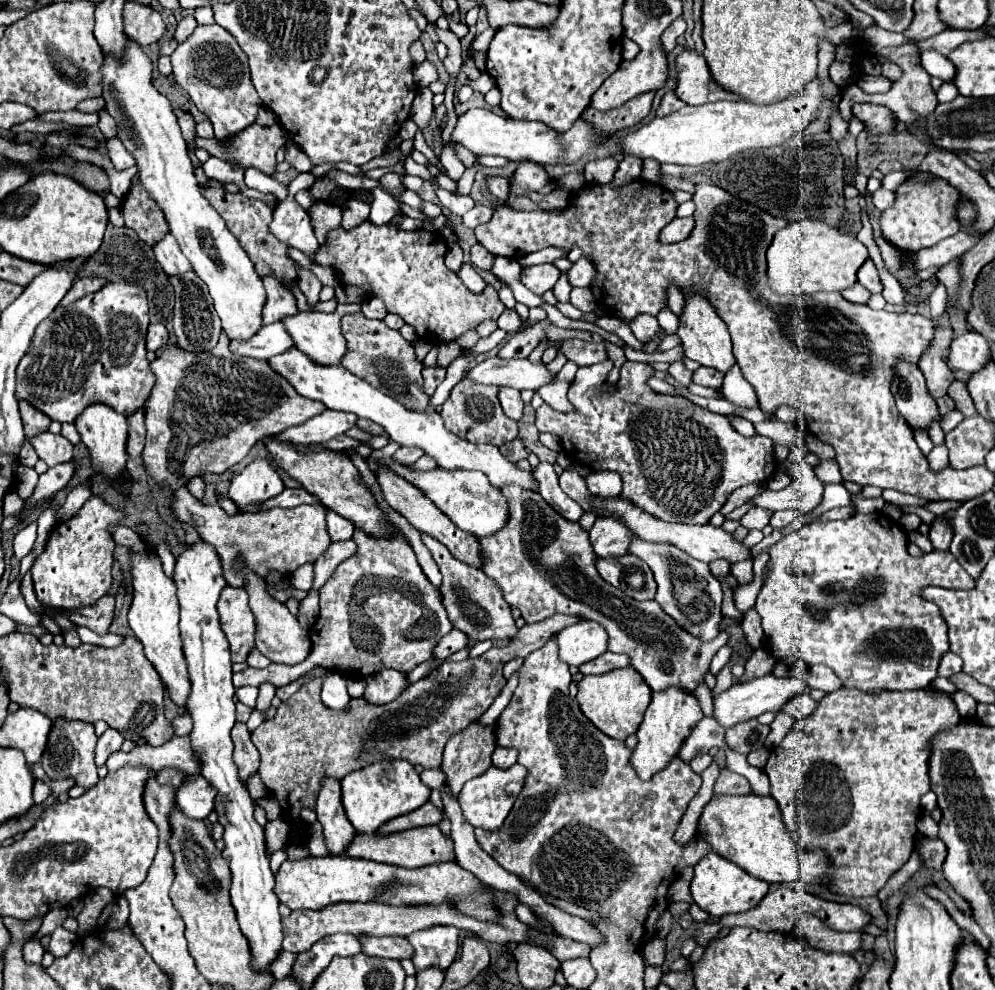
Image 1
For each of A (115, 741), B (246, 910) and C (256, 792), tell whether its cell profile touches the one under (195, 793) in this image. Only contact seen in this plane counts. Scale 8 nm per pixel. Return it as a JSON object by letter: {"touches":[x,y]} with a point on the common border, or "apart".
{"A":"apart","B":{"touches":[213,786]},"C":"apart"}

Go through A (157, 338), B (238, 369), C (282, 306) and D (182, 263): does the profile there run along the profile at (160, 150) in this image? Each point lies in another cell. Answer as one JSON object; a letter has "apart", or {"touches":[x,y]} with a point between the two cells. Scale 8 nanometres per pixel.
{"A":"apart","B":{"touches":[226,336]},"C":{"touches":[265,301]},"D":{"touches":[180,250]}}

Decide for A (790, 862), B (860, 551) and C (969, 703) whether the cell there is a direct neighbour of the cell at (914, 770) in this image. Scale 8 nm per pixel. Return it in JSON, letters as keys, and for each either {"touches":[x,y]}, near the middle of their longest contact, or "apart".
{"A":{"touches":[795,843]},"B":{"touches":[883,689]},"C":{"touches":[955,705]}}

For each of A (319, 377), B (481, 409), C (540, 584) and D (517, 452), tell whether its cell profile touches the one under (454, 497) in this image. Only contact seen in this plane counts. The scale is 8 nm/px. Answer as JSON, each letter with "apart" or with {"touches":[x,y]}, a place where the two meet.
{"A":{"touches":[473,470]},"B":"apart","C":{"touches":[508,515]},"D":"apart"}

